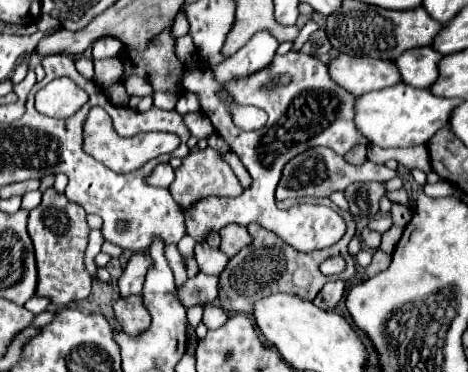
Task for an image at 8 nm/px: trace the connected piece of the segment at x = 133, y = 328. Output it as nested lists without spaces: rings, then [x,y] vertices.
[[[133,295],[129,299],[119,299],[115,303],[115,317],[117,317],[121,331],[131,337],[137,337],[139,333],[143,333],[151,323],[149,311],[145,311],[145,307],[141,307],[141,295]]]

